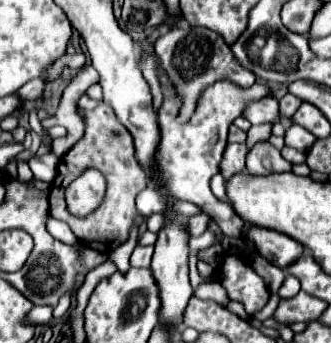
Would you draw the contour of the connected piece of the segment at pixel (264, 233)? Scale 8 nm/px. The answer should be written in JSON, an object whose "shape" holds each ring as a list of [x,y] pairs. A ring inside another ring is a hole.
{"shape":[[[251,227],[245,233],[247,239],[251,239],[255,243],[255,247],[259,249],[259,253],[273,265],[287,269],[291,263],[295,263],[301,255],[303,255],[303,245],[299,245],[295,239],[271,231],[271,229],[259,229],[259,227]]]}

